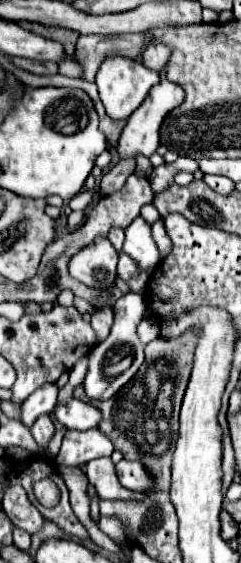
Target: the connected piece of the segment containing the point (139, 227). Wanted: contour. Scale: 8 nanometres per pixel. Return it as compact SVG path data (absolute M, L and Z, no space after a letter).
M138 217L134 219L128 227L126 227L126 239L124 239L124 245L122 245L122 251L126 255L130 255L138 265L140 265L140 275L130 279L128 281L128 287L136 293L144 293L144 285L148 281L146 277L146 269L148 267L156 267L158 261L160 261L160 255L158 255L158 247L152 239L152 233L150 233L150 225Z

